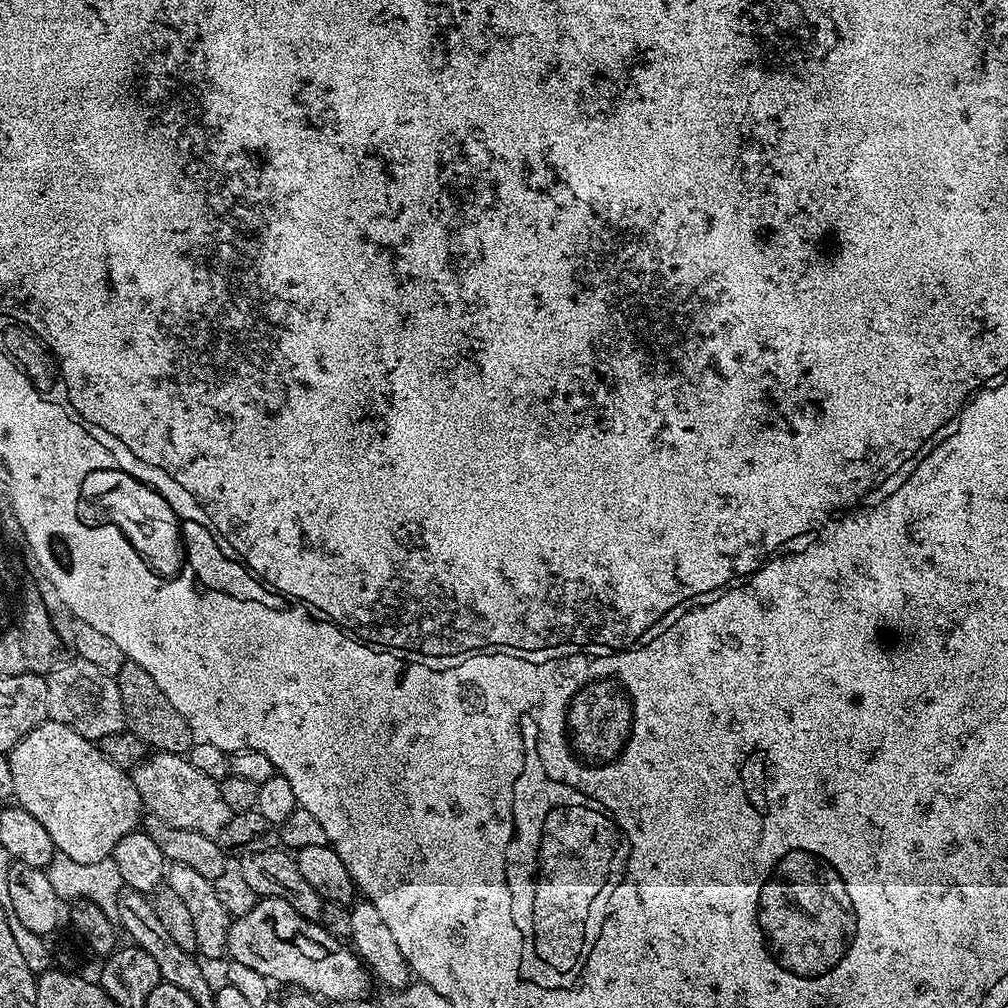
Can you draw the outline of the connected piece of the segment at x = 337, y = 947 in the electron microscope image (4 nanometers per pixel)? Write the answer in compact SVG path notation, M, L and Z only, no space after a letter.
M265 896L257 899L250 914L242 914L229 923L227 955L232 960L242 962L242 966L250 966L252 969L258 970L258 974L265 976L269 982L275 982L277 985L279 985L278 983L292 984L288 986L310 992L313 996L323 998L328 1002L359 1000L369 995L370 972L356 952L346 946L343 939L332 936L321 923L307 920L291 900L283 900L277 896Z

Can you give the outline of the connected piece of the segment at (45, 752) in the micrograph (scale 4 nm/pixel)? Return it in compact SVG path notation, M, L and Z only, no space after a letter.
M45 720L30 730L30 734L7 753L7 758L14 778L12 795L15 803L42 822L59 855L74 858L74 862L102 862L111 857L114 846L118 846L126 834L137 831L142 820L142 805L131 775L102 755L93 741L70 730L70 726L57 720Z

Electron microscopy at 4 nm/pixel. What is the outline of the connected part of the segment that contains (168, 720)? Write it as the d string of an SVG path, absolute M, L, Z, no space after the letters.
M125 660L122 670L116 676L118 694L122 694L122 710L127 731L138 734L149 749L157 752L172 752L175 756L184 756L194 743L192 727L170 706L170 698L154 686L154 678L142 670L133 660Z

